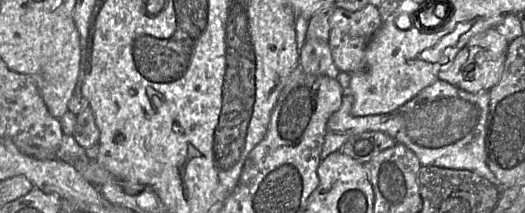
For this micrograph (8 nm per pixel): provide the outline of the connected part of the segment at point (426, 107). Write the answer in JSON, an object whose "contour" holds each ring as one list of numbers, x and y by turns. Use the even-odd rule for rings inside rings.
{"contour":[[438,79,391,113,356,117,351,114,352,102,352,95,344,92,337,122,334,125,333,121,331,128,340,130,338,134,346,135,346,140,364,132,383,132,394,138,397,144,402,144,410,149,418,158,421,166,469,170,484,177,497,187,498,180,488,168,484,156,484,131,489,112,489,91,472,94]]}

